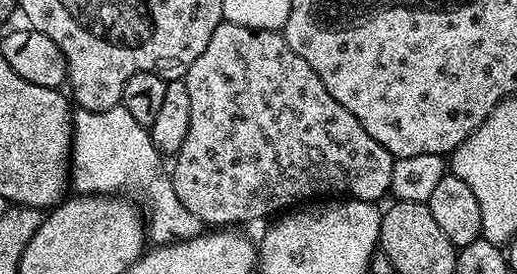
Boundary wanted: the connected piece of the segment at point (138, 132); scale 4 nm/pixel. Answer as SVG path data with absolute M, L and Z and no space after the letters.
M124 105L106 112L90 112L77 109L72 131L72 161L70 163L70 186L77 195L119 195L133 190L135 197L146 211L146 234L156 246L171 246L173 242L185 242L202 233L198 216L193 216L174 196L171 177L163 166L162 155L152 142L149 127L138 124Z

